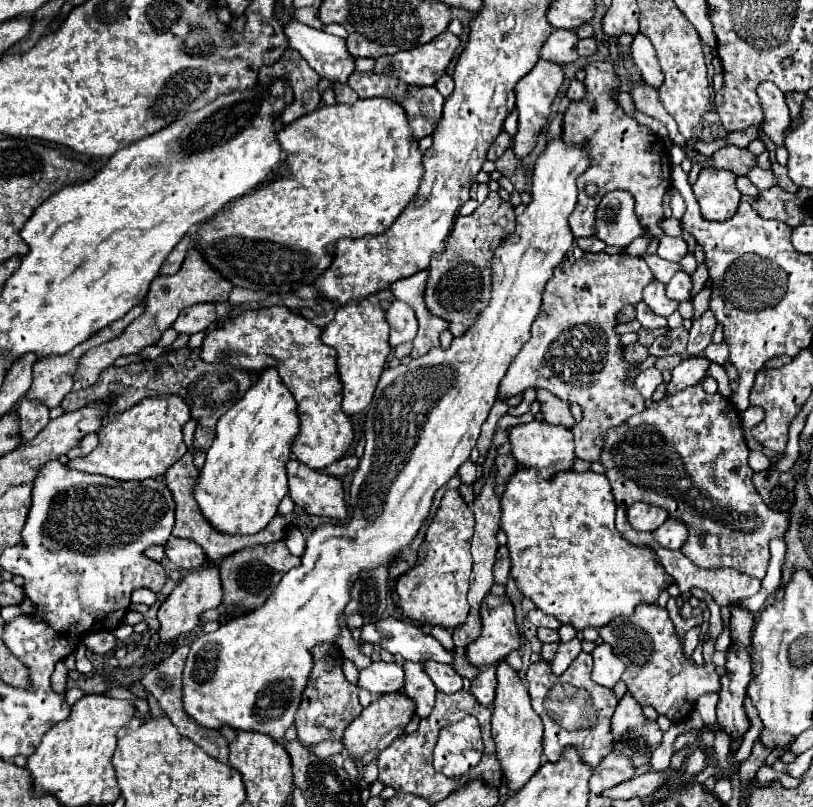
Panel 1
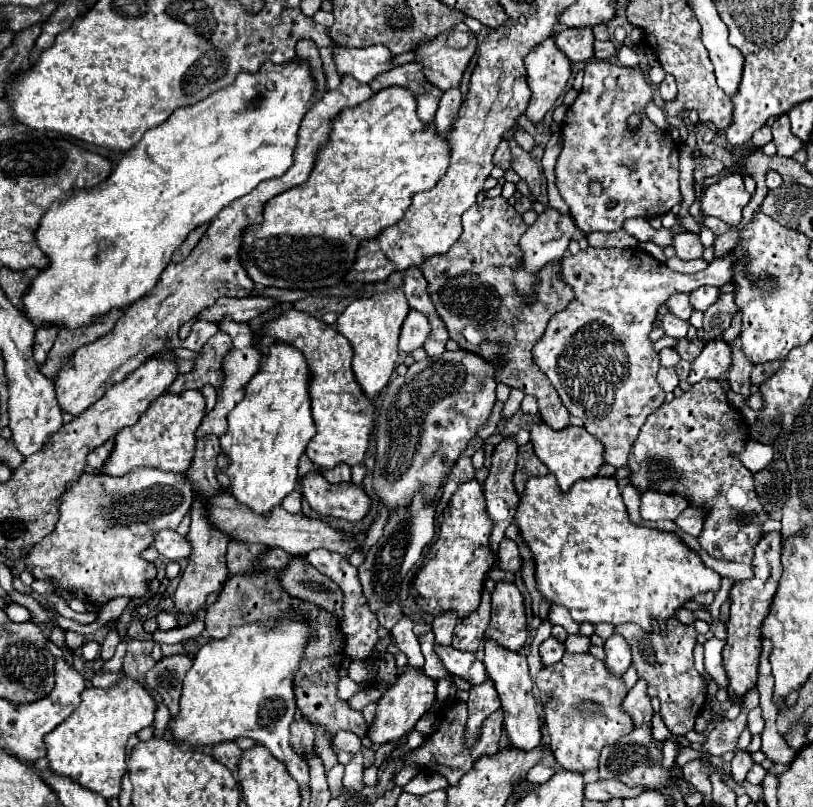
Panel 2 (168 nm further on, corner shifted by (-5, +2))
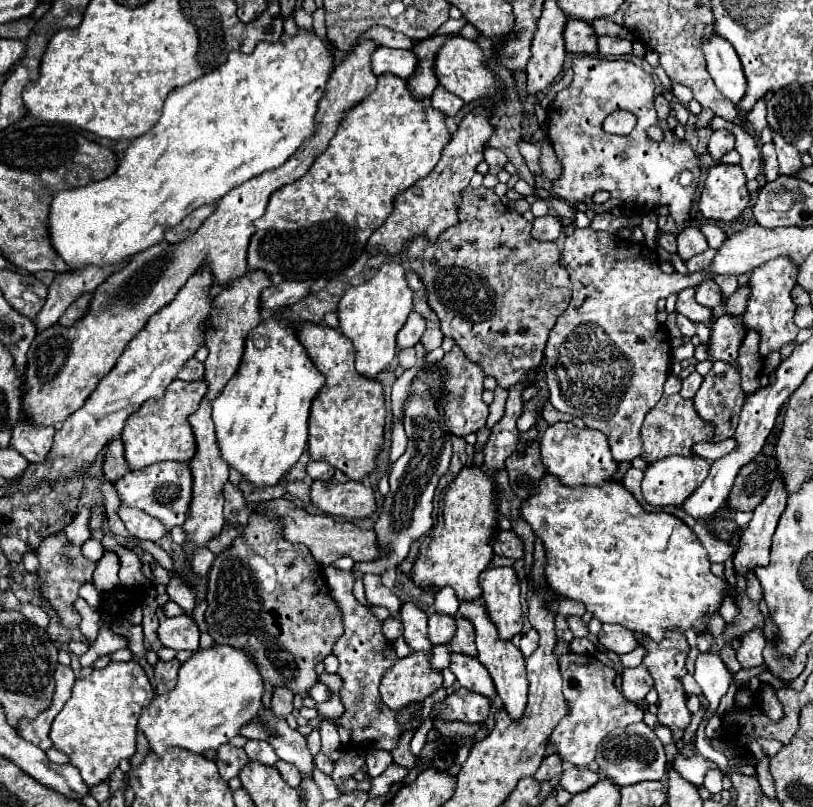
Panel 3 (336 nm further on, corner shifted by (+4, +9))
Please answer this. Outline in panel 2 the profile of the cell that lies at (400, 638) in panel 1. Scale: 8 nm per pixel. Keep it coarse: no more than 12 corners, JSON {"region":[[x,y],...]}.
{"region":[[435,646],[451,676],[483,684],[487,672],[473,652]]}

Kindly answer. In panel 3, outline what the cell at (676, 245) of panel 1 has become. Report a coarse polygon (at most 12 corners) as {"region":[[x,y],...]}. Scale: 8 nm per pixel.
{"region":[[698,227],[678,233],[678,255],[684,261],[708,247]]}

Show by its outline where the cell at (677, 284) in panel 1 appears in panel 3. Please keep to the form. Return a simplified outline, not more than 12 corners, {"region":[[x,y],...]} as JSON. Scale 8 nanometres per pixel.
{"region":[[714,281],[696,287],[696,301],[704,307],[720,305]]}

